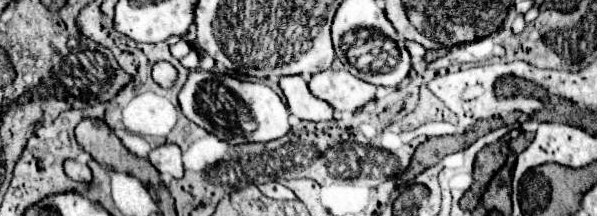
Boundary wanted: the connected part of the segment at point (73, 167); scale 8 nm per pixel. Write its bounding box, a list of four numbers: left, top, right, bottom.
[64,161,92,183]

